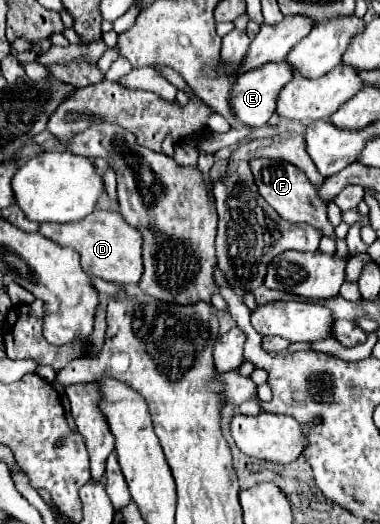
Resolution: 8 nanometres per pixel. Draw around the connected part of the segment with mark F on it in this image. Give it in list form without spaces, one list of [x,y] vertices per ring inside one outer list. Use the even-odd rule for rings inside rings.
[[[253,159],[253,161],[249,161],[249,167],[253,171],[255,185],[257,185],[261,197],[279,213],[281,219],[285,219],[289,223],[307,223],[307,225],[319,229],[321,235],[335,241],[339,255],[348,254],[347,241],[335,237],[333,225],[327,219],[327,211],[325,211],[327,205],[323,205],[321,199],[317,199],[317,189],[309,183],[309,179],[305,177],[303,171],[299,171],[291,163],[285,163],[279,159]]]

